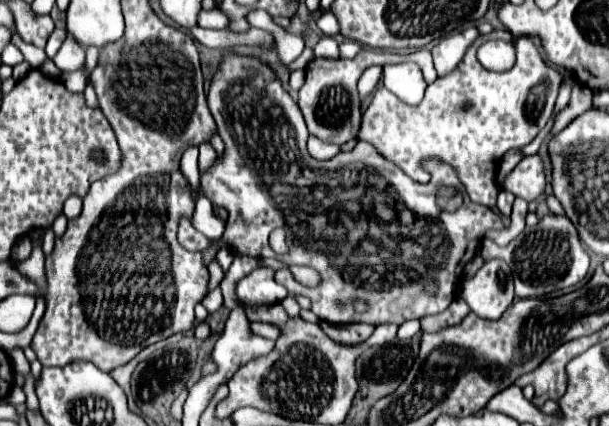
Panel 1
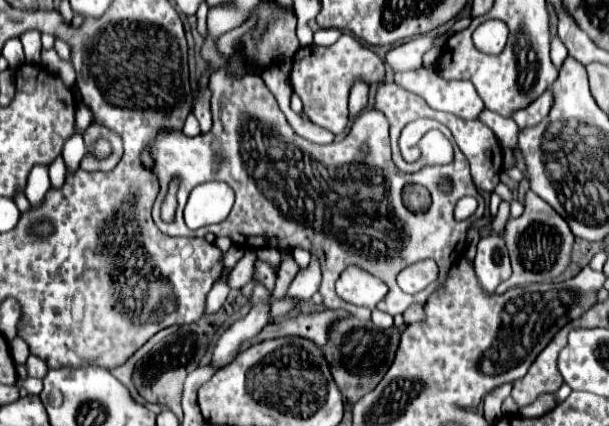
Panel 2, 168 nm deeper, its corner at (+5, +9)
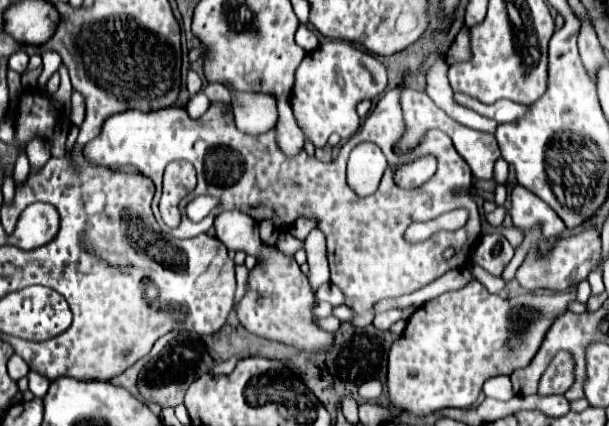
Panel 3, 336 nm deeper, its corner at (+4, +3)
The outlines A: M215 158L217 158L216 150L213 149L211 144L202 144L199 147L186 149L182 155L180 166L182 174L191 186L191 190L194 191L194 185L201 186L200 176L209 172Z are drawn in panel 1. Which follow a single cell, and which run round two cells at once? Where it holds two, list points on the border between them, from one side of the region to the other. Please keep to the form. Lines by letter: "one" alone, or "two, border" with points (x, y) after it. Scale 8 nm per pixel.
A: two, border (199, 147), (196, 164), (200, 174)

